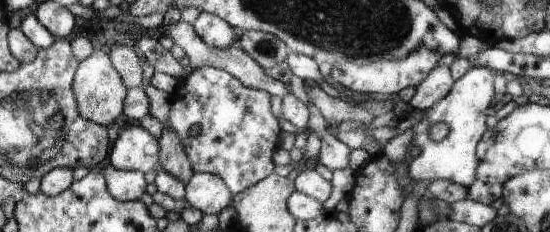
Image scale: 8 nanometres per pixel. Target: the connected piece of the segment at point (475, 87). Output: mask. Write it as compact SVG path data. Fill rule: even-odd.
M472 65L463 77L455 80L450 93L441 101L435 103L433 107L430 107L425 113L425 118L411 128L415 131L415 135L410 142L409 150L414 151L414 158L408 165L408 174L414 182L428 178L442 179L464 185L468 188L471 186L471 183L477 181L477 169L480 163L477 147L482 139L482 135L488 130L487 125L485 125L485 119L490 119L487 115L487 109L489 109L489 105L493 105L491 99L498 97L495 89L493 89L493 75L496 74L493 73L490 67ZM435 123L445 123L449 127L449 133L441 141L434 141L429 134L431 125L435 125Z

